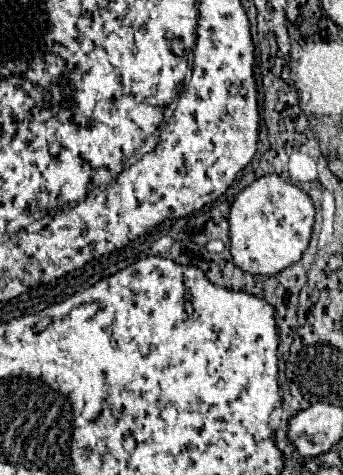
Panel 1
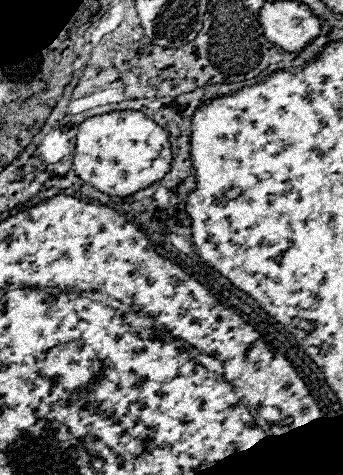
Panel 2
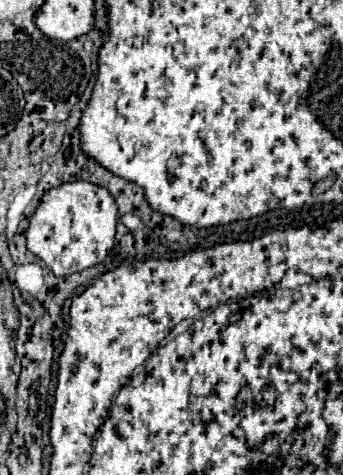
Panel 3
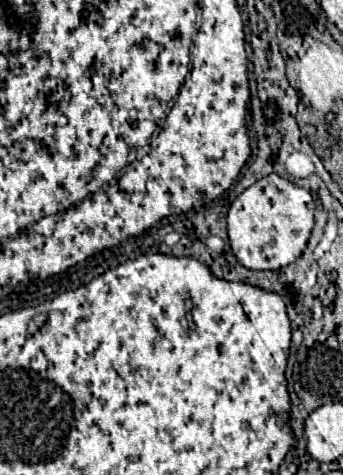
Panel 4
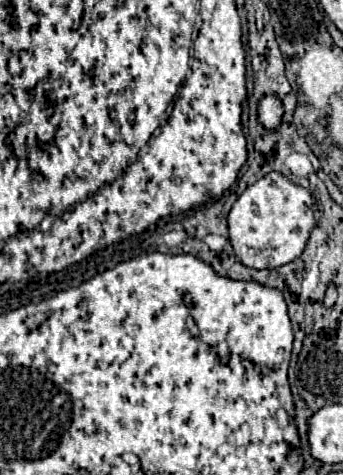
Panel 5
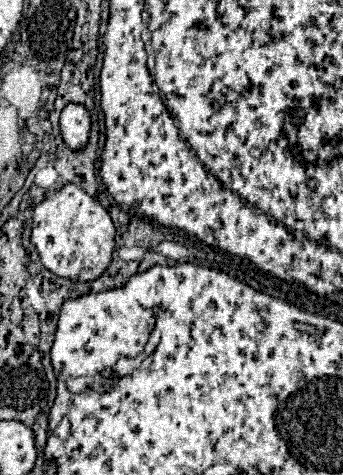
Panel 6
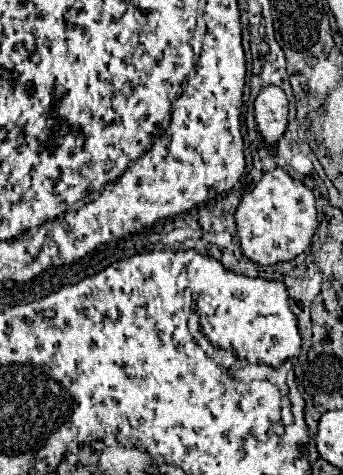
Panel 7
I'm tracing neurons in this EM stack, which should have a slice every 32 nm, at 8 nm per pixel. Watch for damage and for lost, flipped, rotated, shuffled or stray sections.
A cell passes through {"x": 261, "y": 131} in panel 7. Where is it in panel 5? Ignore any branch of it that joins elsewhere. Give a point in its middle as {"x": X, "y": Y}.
{"x": 271, "y": 110}

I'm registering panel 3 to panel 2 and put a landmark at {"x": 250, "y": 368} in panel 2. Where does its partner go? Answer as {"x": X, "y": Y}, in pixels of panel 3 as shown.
{"x": 323, "y": 253}

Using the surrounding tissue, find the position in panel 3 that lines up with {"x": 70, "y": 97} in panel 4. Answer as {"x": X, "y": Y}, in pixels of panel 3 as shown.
{"x": 236, "y": 398}

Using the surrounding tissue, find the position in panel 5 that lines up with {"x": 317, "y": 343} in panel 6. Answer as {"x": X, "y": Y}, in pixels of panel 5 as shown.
{"x": 28, "y": 332}

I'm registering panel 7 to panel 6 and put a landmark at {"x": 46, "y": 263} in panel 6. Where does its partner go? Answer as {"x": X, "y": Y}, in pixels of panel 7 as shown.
{"x": 302, "y": 249}

